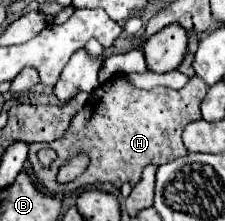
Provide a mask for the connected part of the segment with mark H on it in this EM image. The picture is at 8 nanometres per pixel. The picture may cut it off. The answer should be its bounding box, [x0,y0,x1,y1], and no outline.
[28,74,208,192]

